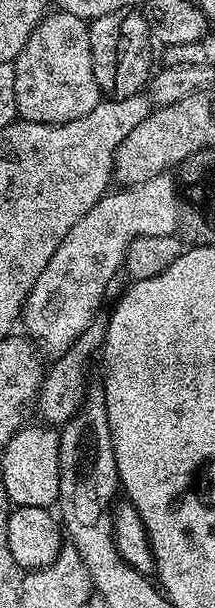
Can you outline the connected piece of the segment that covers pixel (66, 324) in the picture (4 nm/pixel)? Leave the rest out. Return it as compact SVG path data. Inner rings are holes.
M170 173L158 174L149 180L145 180L136 186L125 186L122 188L112 189L110 192L103 195L101 200L97 200L97 204L93 204L93 208L89 208L89 212L85 212L85 216L81 216L81 220L77 220L77 224L73 224L73 228L69 228L69 232L65 236L65 240L61 240L61 244L57 248L57 252L53 252L53 256L49 260L49 264L45 264L45 272L41 272L41 276L37 276L37 284L33 284L33 288L29 292L27 302L23 306L21 315L22 325L27 325L26 333L32 339L43 341L41 350L48 359L56 360L62 357L63 354L69 352L70 346L75 344L78 337L85 332L85 328L89 327L91 321L100 313L99 305L103 302L103 297L107 294L107 285L115 278L115 273L120 273L123 270L123 261L125 260L125 252L129 248L129 244L133 244L133 240L137 240L141 236L169 236L178 231L179 226L179 202L181 206L181 190L177 185L176 179Z

